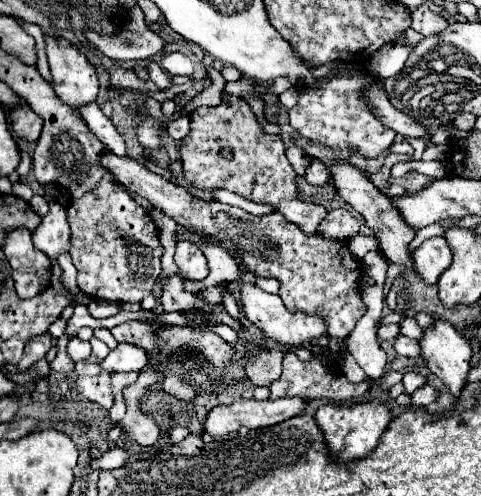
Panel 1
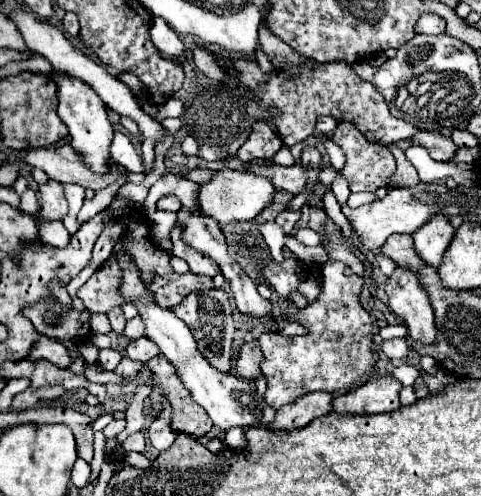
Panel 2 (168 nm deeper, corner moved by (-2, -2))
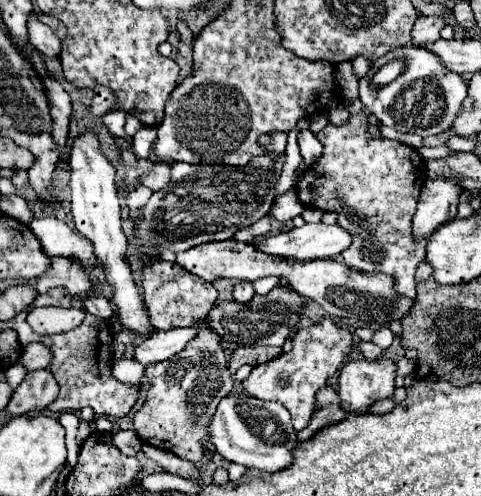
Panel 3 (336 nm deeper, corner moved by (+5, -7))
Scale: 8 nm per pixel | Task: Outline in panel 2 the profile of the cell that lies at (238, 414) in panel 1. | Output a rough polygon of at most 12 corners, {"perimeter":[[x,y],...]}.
{"perimeter":[[311,392],[277,410],[273,430],[295,430],[331,412],[333,394]]}

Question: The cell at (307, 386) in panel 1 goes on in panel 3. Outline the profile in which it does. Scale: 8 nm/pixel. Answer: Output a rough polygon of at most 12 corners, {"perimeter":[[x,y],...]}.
{"perimeter":[[330,317],[256,365],[252,397],[282,403],[300,431],[316,393],[350,361],[354,335]]}

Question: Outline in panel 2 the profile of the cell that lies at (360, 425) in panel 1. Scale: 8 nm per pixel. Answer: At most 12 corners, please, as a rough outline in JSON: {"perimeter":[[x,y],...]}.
{"perimeter":[[391,374],[369,378],[337,396],[337,414],[397,410],[401,382]]}

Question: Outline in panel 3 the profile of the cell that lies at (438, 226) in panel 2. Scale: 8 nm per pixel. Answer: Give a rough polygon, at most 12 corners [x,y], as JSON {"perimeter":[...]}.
{"perimeter":[[426,179],[412,219],[428,241],[456,217],[460,191],[450,179]]}

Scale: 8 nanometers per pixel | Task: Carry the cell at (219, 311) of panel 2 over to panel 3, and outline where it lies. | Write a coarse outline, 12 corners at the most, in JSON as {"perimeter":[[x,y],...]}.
{"perimeter":[[198,333],[146,367],[134,415],[144,443],[192,463],[214,455],[206,431],[234,389],[220,335]]}

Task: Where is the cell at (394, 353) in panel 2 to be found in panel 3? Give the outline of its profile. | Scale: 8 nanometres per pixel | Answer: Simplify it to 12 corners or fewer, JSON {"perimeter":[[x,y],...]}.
{"perimeter":[[358,341],[358,351],[376,361],[384,357],[384,349],[372,341]]}

